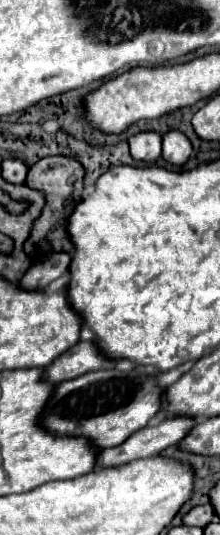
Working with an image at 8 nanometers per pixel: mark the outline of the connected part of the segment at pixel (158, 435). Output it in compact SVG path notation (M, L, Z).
M162 411L152 418L148 425L112 449L104 449L96 455L94 469L106 469L106 467L120 467L136 459L154 457L160 451L178 445L184 433L190 431L194 425L192 419L184 417L166 417Z

